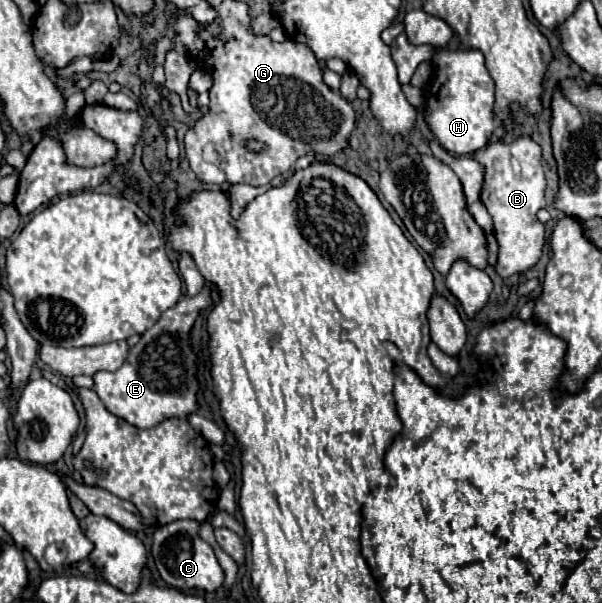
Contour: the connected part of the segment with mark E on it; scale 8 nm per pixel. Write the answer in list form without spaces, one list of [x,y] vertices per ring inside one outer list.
[[[205,284],[197,296],[183,296],[177,306],[165,310],[155,326],[141,334],[141,340],[129,350],[125,364],[117,372],[97,372],[93,390],[107,410],[135,428],[153,428],[167,418],[187,418],[199,410],[197,392],[197,354],[191,348],[191,330],[199,314],[213,304],[211,286]]]

